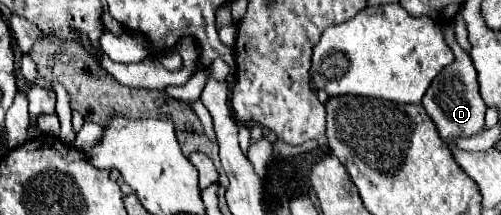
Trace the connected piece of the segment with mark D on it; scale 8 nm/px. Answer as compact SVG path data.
M451 24L441 26L447 44L451 46L455 60L451 66L445 66L439 76L433 78L431 86L427 88L427 94L423 96L423 108L427 110L427 114L431 116L431 120L435 122L439 134L443 140L449 140L451 136L473 136L479 134L483 130L483 116L485 116L485 102L479 94L479 84L477 84L477 74L475 74L475 66L469 58L469 54L465 50L461 50L461 46L455 42L455 32Z

